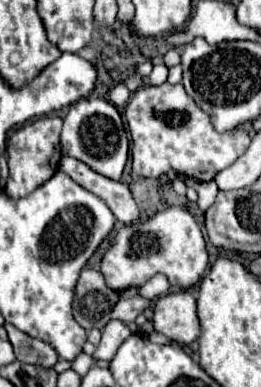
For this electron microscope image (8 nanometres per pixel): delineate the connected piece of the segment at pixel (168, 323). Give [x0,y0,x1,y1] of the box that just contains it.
[151,291,201,345]

